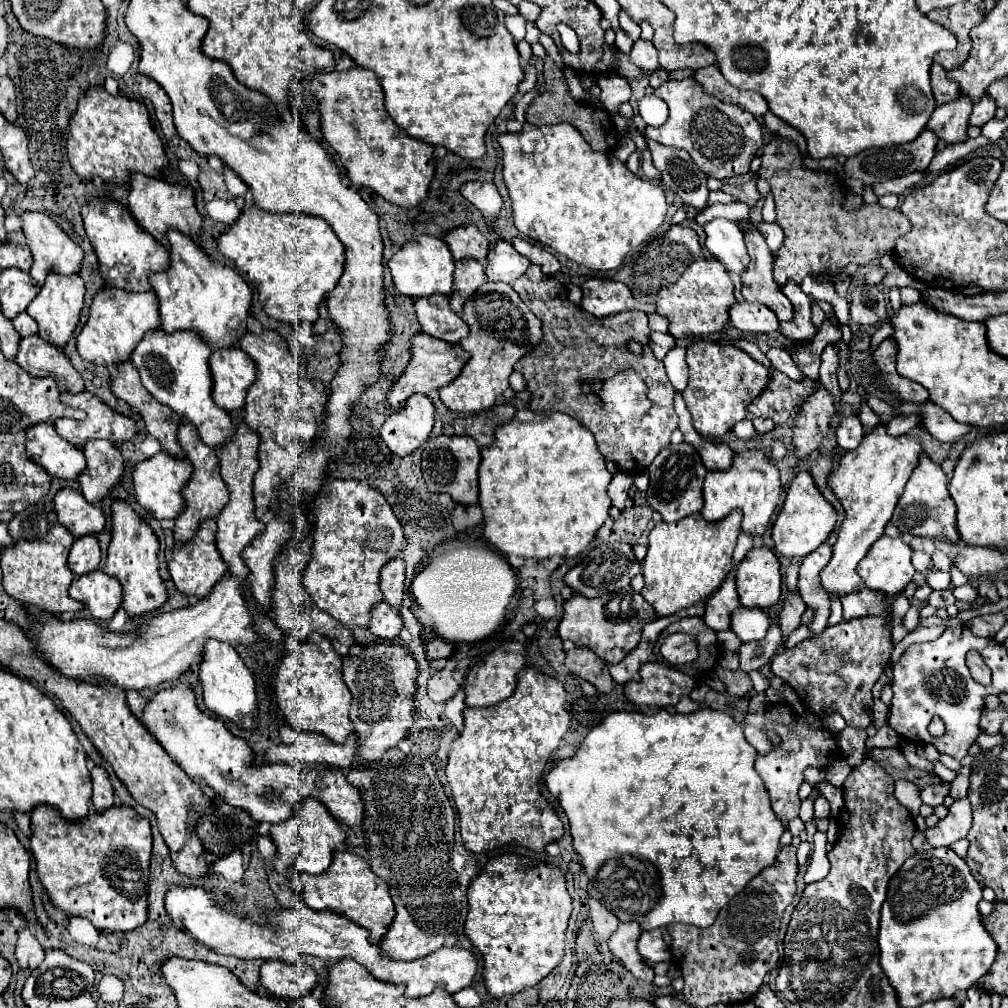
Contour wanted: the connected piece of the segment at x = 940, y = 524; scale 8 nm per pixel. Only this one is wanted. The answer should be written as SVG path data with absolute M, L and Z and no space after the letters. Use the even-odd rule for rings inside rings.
M926 452L920 454L920 462L914 468L904 494L896 504L892 522L900 528L900 532L910 532L914 536L926 536L936 540L946 538L950 544L958 544L962 540L956 528L956 504L948 492L948 476L940 468L940 464L928 458Z

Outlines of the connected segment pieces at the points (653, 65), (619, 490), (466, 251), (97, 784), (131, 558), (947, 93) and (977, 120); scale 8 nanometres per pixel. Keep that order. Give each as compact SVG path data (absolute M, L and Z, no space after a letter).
M636 40L632 46L632 52L630 52L630 60L646 72L654 72L660 68L658 66L658 52L650 40Z
M616 472L610 486L608 486L608 494L612 498L612 504L618 510L624 510L624 506L628 504L628 488L632 486L632 476L626 472Z
M474 224L456 226L450 232L446 232L442 240L448 244L454 260L476 258L478 262L484 262L484 256L488 254L488 244L490 244Z
M92 768L92 786L94 786L94 794L92 794L92 806L96 812L106 812L108 808L114 806L114 790L110 784L110 778L106 774L104 768Z
M116 500L112 504L112 542L102 572L114 576L122 584L124 590L122 608L126 610L130 620L158 612L158 608L162 608L162 604L168 598L166 586L158 574L158 550L160 544L152 528L126 502Z
M932 64L930 80L932 80L932 92L936 98L936 104L946 104L960 96L958 86L946 78L946 70L940 64Z
M984 94L984 98L974 106L974 110L970 114L970 124L984 126L994 114L996 114L996 100L990 94Z

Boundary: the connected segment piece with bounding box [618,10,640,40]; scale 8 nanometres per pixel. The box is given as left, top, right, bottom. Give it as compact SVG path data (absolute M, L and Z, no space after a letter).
M620 10L618 16L620 16L620 28L626 32L626 36L632 38L632 40L640 38L640 26L638 26L638 24L636 24L624 10Z

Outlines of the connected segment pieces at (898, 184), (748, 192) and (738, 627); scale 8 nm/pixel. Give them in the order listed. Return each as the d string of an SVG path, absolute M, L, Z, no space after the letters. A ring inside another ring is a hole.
M916 172L916 174L908 174L908 176L902 176L902 178L894 178L894 180L886 180L886 182L880 182L880 184L874 184L872 190L876 196L882 196L882 194L892 194L892 192L906 192L910 190L914 184L918 184L920 180L924 178L924 172Z
M748 180L742 184L728 184L728 186L722 186L722 190L732 194L734 198L738 198L740 202L744 202L748 206L754 206L760 200L760 194L756 190L756 180Z
M736 608L730 614L730 628L736 632L736 636L742 642L752 642L752 640L762 640L770 628L770 618L764 610L760 608Z

